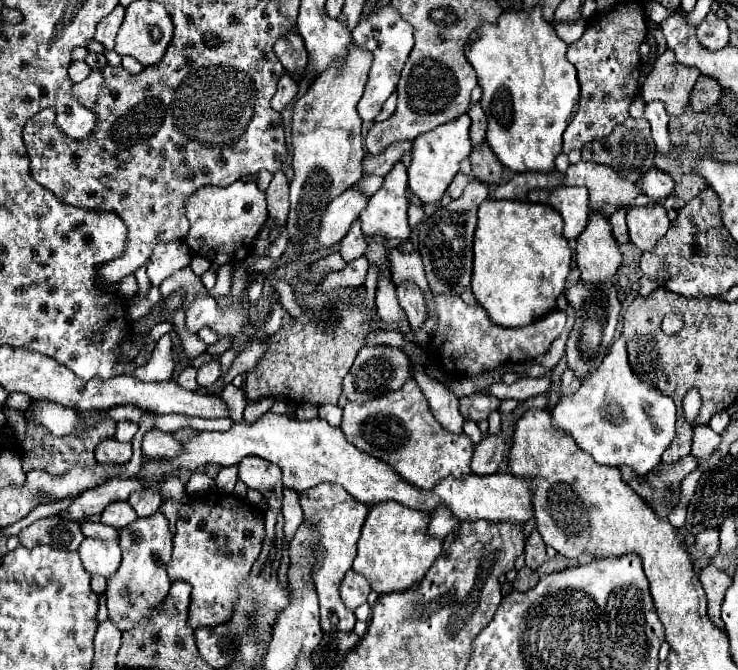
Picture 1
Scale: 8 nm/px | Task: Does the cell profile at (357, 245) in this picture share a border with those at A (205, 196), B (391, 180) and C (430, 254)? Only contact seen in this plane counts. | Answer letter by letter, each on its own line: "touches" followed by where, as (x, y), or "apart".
A: apart
B: touches (361, 230)
C: apart

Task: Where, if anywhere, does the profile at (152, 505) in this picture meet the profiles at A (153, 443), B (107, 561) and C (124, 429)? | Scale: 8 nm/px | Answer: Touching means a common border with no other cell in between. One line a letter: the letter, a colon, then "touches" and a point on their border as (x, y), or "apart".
A: apart
B: apart
C: apart

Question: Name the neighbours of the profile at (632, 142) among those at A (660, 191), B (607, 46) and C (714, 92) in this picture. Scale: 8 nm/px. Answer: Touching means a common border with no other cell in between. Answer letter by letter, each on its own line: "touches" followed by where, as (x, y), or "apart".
A: touches (645, 172)
B: touches (605, 136)
C: apart

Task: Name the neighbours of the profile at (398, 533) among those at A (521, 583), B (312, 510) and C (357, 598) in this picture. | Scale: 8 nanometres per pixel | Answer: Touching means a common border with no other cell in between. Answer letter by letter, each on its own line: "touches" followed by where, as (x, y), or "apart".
A: apart
B: touches (360, 536)
C: touches (362, 576)

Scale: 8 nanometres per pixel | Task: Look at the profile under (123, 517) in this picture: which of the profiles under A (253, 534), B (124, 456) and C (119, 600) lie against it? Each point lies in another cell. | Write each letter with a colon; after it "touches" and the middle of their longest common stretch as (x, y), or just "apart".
A: apart
B: apart
C: touches (128, 524)

